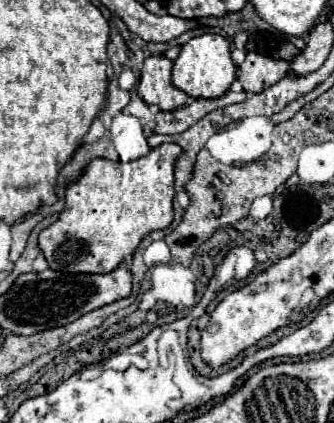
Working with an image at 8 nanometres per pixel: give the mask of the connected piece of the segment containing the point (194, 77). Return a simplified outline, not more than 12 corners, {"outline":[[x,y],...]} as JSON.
{"outline":[[201,34],[181,46],[173,86],[221,98],[235,80],[229,40]]}

